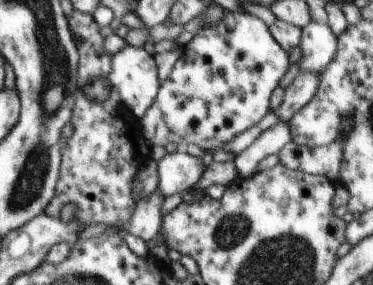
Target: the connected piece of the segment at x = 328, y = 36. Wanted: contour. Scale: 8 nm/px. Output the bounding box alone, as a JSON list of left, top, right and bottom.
[299,22,337,77]

